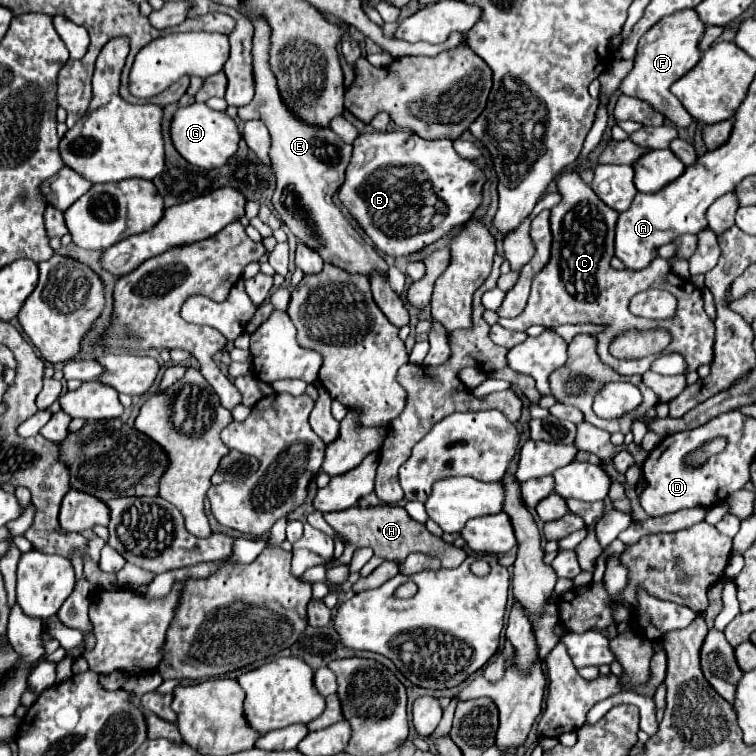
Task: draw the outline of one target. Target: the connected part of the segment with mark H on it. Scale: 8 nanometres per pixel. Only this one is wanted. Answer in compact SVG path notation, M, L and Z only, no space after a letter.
M378 504L378 506L366 506L366 508L348 508L344 512L328 512L324 514L324 520L336 530L340 532L346 540L348 546L344 550L344 554L334 560L332 564L326 564L326 570L336 568L340 564L348 564L352 560L352 554L358 546L370 546L374 550L376 556L384 558L384 560L404 560L410 552L424 552L430 554L434 558L438 558L442 562L444 568L456 568L466 560L466 552L462 548L454 548L450 544L446 544L442 538L432 536L424 524L414 522L406 510L398 504Z

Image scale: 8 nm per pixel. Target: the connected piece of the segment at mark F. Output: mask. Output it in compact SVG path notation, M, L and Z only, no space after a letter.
M682 10L682 12L676 12L676 14L656 22L644 34L644 38L640 38L636 56L634 56L634 68L622 80L620 92L626 96L636 96L636 98L652 104L654 110L660 114L666 114L664 118L668 118L674 126L688 128L694 122L694 118L684 110L684 106L678 102L678 98L672 96L670 86L678 78L682 78L688 70L692 70L696 66L696 62L700 60L698 40L702 36L704 28L706 26L700 22L700 18L694 10Z

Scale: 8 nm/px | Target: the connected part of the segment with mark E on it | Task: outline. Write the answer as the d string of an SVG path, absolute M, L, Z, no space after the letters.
M258 18L254 20L254 78L256 78L256 96L250 104L238 108L240 120L258 118L266 124L272 138L272 166L278 178L272 204L280 220L290 228L290 232L306 246L316 250L324 262L340 266L346 272L358 272L368 276L374 270L388 274L388 264L368 246L362 236L352 228L344 218L338 206L334 206L332 196L344 182L344 170L350 162L352 146L344 144L330 128L306 126L290 114L290 110L280 100L276 78L268 66L268 36L270 26Z

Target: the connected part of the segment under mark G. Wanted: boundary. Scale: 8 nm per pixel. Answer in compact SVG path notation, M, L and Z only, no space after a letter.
M192 104L186 108L176 110L170 122L170 136L172 144L178 154L198 168L220 168L232 158L238 150L238 128L234 120L230 120L224 112L214 112L206 104Z

